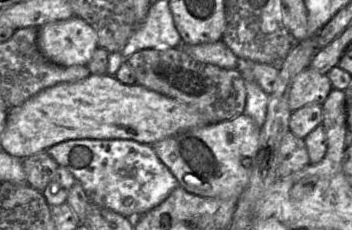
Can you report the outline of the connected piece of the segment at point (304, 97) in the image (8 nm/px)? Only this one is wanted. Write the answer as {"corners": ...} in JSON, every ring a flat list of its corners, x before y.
{"corners":[[306,68,294,79,289,95,292,112,311,104,323,105,333,86,325,74]]}

